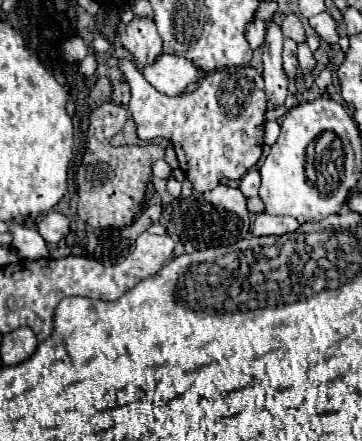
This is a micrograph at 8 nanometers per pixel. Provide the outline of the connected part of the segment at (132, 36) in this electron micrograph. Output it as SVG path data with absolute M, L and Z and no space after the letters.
M135 18L121 32L121 44L131 54L133 64L141 70L155 62L163 54L163 40L157 34L155 22L147 18Z

